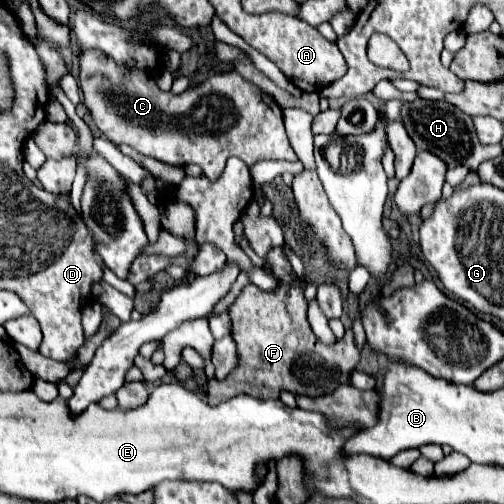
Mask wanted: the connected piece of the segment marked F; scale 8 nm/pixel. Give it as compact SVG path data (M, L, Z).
M294 274L294 284L282 284L272 276L278 286L266 292L258 286L244 288L238 300L228 308L232 318L232 338L240 346L240 364L224 380L208 380L208 404L218 406L236 394L248 394L256 398L278 398L280 390L292 394L320 396L332 392L340 384L348 384L352 368L360 360L360 352L354 342L354 332L346 330L346 336L334 346L314 344L312 354L312 330L306 320L306 298L300 278Z

